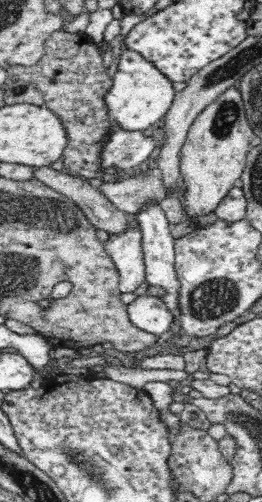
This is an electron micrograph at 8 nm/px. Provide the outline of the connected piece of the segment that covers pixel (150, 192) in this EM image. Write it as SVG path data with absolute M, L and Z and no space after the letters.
M143 167L120 182L107 178L99 189L123 213L138 214L151 204L160 205L165 198L183 202L186 185L179 181L175 187L167 187L159 168Z

